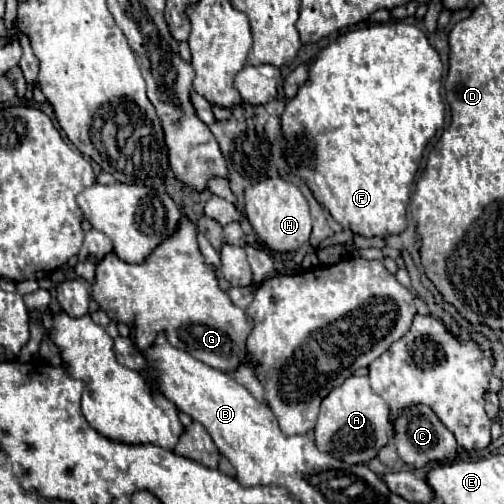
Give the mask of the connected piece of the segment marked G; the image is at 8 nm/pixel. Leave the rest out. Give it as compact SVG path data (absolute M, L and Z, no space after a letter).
M188 217L182 219L178 231L158 245L142 265L130 265L114 253L106 255L98 265L92 295L112 321L136 327L136 347L142 351L164 331L174 347L188 351L218 371L234 373L240 365L252 365L246 339L254 323L220 289L218 271L204 261L196 243L196 229Z

